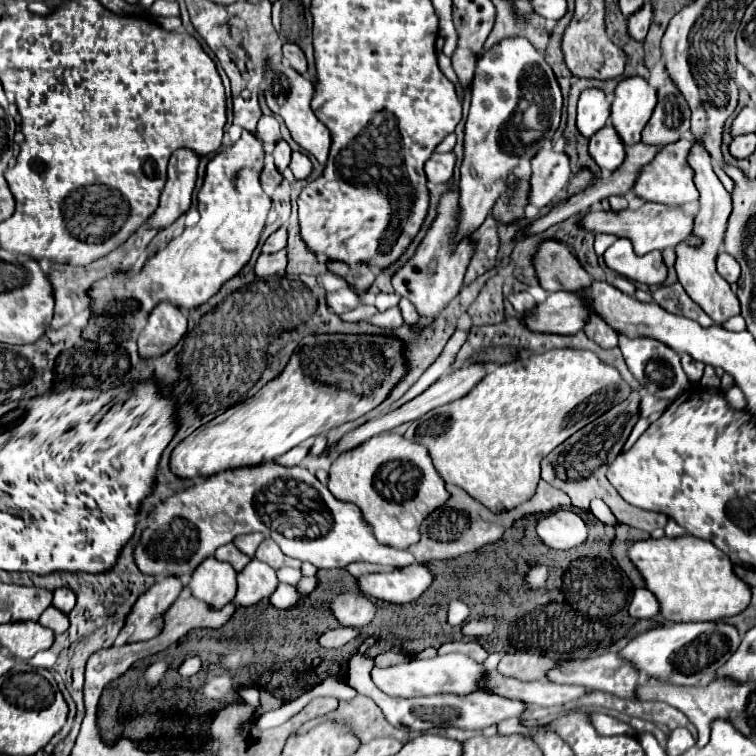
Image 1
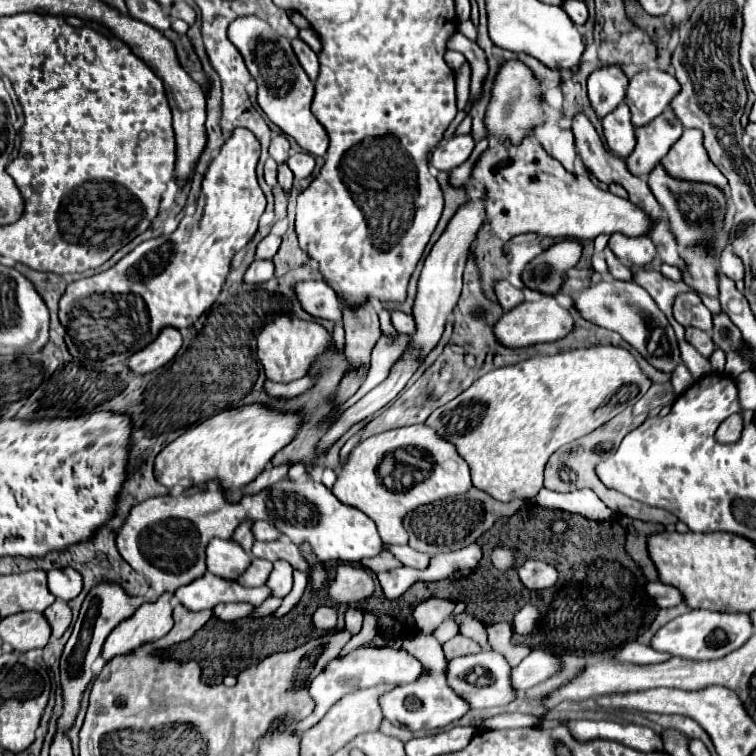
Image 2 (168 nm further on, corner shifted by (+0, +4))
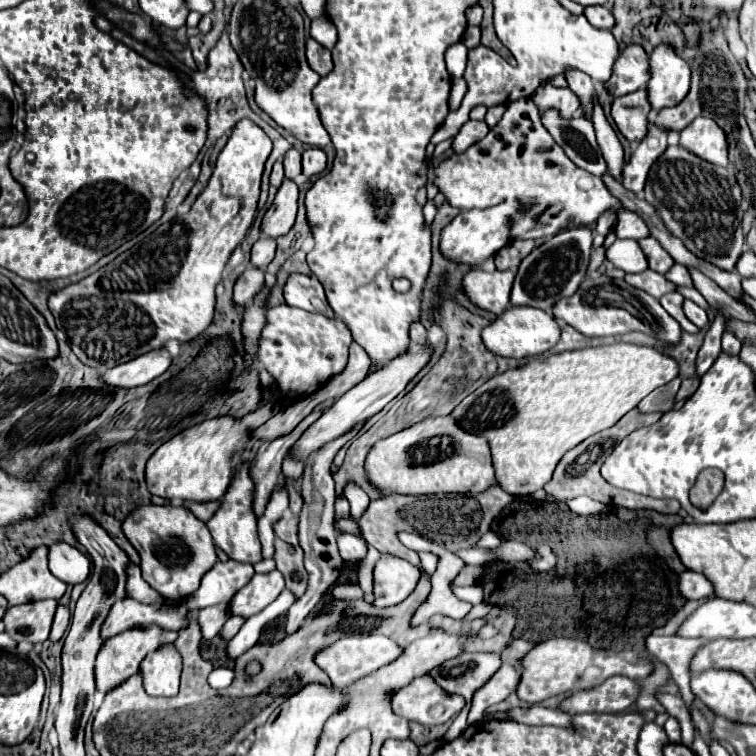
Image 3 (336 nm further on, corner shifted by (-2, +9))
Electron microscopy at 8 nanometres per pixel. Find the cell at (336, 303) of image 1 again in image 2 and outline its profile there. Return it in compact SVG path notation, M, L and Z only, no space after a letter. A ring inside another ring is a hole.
M301 281L295 287L295 297L315 319L327 319L337 323L341 319L341 305L335 291L325 281Z

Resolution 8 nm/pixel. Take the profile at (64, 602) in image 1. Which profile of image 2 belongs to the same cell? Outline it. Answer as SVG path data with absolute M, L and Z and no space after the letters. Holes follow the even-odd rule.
M73 567L47 571L47 583L49 583L49 591L55 597L61 597L63 601L75 599L83 589L83 577Z

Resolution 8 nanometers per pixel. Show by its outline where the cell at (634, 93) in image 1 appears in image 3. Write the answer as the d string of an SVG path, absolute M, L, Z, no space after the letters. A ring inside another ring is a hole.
M657 46L649 56L647 98L653 110L677 106L689 92L689 64L681 60L673 48Z

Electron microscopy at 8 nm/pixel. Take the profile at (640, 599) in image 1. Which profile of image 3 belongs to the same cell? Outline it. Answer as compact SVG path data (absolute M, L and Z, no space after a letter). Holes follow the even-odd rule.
M685 570L685 574L679 574L677 586L679 586L681 596L687 600L701 600L701 598L713 596L713 588L709 586L709 580L705 580L705 576L701 576L697 572Z

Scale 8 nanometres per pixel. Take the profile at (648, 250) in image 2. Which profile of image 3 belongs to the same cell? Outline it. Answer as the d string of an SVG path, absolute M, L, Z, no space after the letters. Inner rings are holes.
M623 210L617 216L617 226L615 226L615 234L617 238L631 238L631 240L641 240L649 236L649 230L645 226L645 222L629 210Z

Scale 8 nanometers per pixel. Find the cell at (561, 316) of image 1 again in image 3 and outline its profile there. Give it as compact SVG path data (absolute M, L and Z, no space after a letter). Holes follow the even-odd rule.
M509 306L497 320L493 320L487 328L483 328L483 342L489 350L495 354L507 356L507 358L523 358L523 356L537 356L547 352L559 342L561 326L557 324L555 316L533 308L533 306Z

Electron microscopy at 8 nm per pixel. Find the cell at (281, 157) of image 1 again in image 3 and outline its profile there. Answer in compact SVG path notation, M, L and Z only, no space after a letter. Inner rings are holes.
M285 178L277 190L273 206L267 210L267 214L263 218L261 230L267 236L279 238L287 230L291 230L291 226L295 222L295 214L297 214L297 194L299 194L297 184L289 178Z

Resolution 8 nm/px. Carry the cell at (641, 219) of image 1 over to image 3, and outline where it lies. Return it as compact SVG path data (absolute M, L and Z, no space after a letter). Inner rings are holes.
M531 98L511 102L501 122L489 130L481 142L441 162L437 168L437 186L445 194L446 201L460 212L497 206L505 196L513 194L521 210L509 220L511 240L551 238L567 228L595 226L603 212L619 212L623 208L599 176L573 166L573 162L565 158L565 152L545 130Z

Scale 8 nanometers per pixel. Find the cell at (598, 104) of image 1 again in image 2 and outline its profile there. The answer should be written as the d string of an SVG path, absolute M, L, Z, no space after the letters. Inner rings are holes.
M607 65L589 75L589 99L599 117L611 113L623 99L627 91L627 75L619 65Z

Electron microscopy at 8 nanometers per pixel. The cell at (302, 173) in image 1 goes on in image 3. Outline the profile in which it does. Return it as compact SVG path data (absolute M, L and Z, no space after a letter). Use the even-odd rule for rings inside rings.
M307 148L303 152L303 174L313 176L323 172L327 166L327 156L321 148Z

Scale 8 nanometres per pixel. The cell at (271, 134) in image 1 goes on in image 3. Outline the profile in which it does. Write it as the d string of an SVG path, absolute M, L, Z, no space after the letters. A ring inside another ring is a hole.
M291 148L289 152L285 152L283 166L285 166L285 178L293 180L297 174L301 174L301 154L299 154L299 150Z

